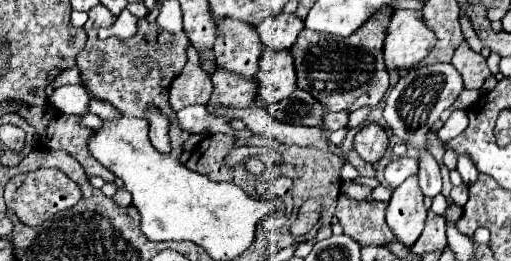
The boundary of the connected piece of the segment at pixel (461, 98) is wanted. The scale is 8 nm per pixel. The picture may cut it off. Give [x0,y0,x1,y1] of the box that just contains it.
[440,88,480,122]

